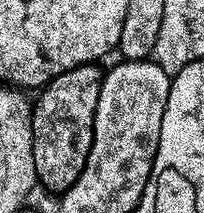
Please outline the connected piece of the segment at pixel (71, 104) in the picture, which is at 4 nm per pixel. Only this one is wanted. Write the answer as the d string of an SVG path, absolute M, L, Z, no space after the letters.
M97 63L79 65L59 73L50 83L40 88L41 95L32 104L33 109L33 156L37 182L49 191L63 193L79 181L83 165L91 153L95 109L99 105L99 89L103 71Z

